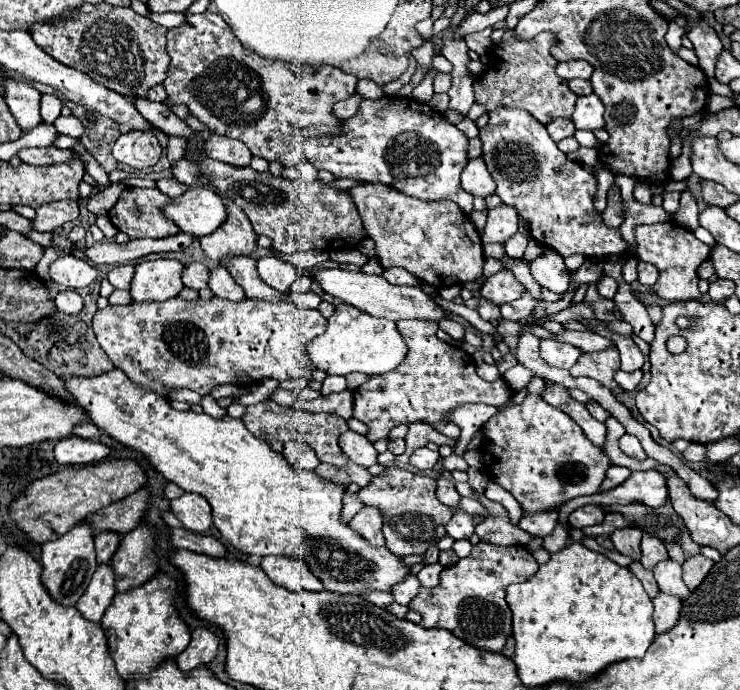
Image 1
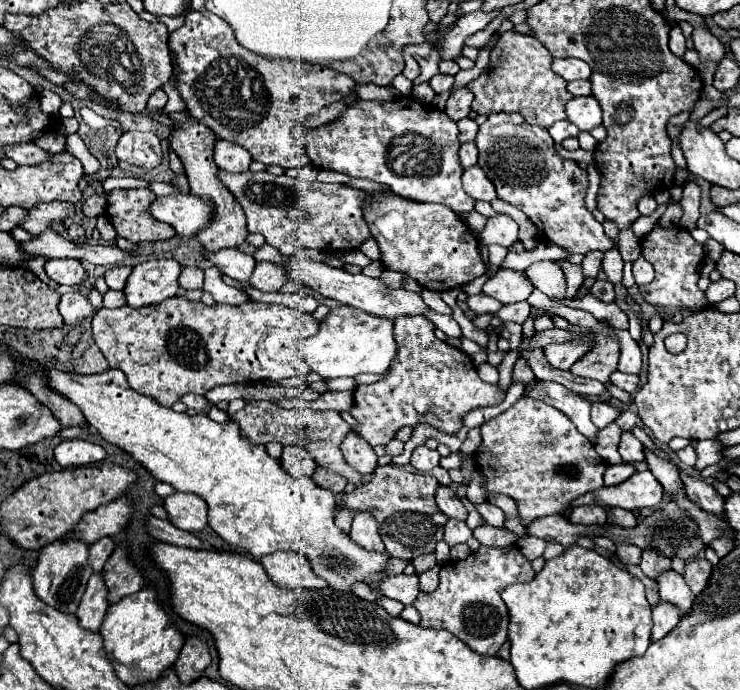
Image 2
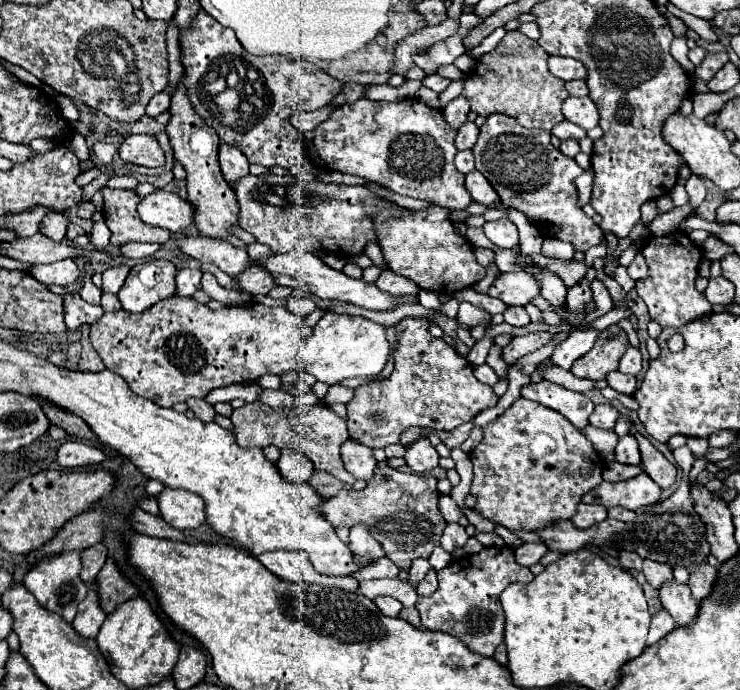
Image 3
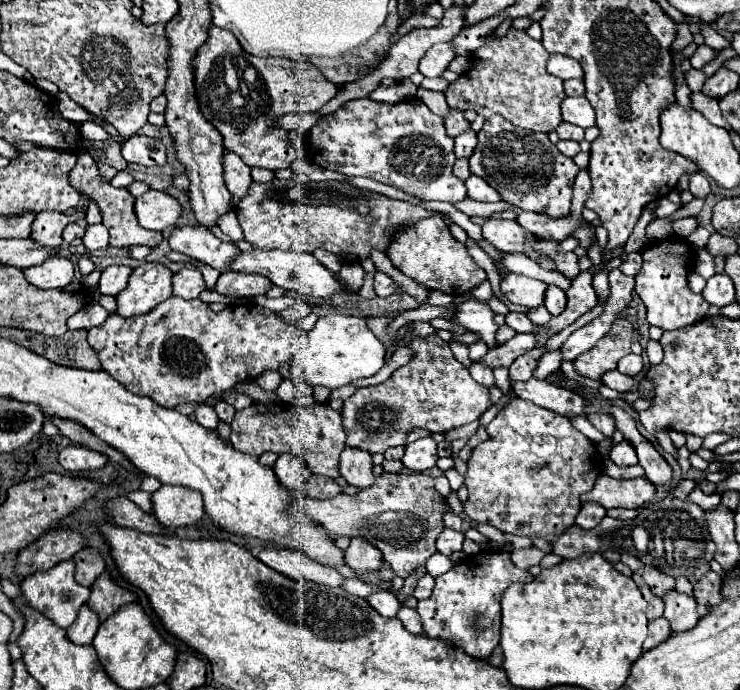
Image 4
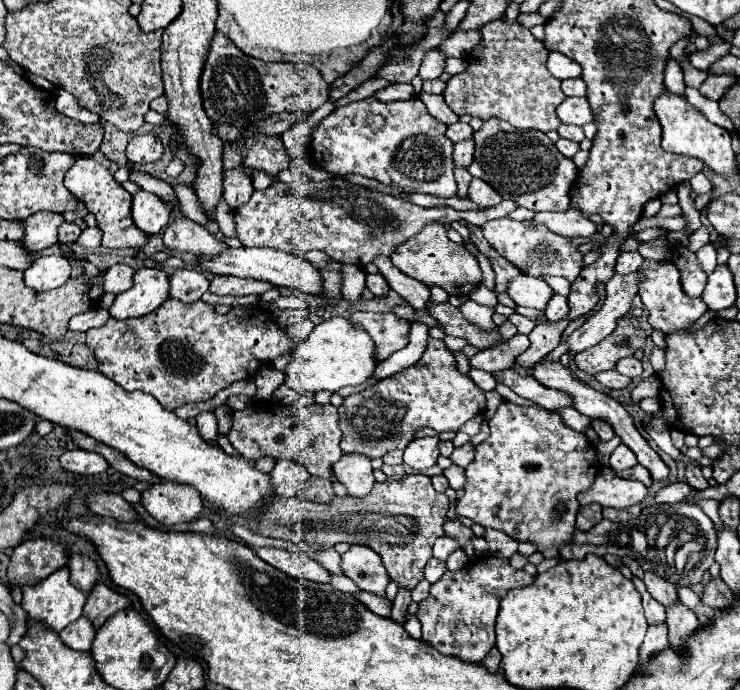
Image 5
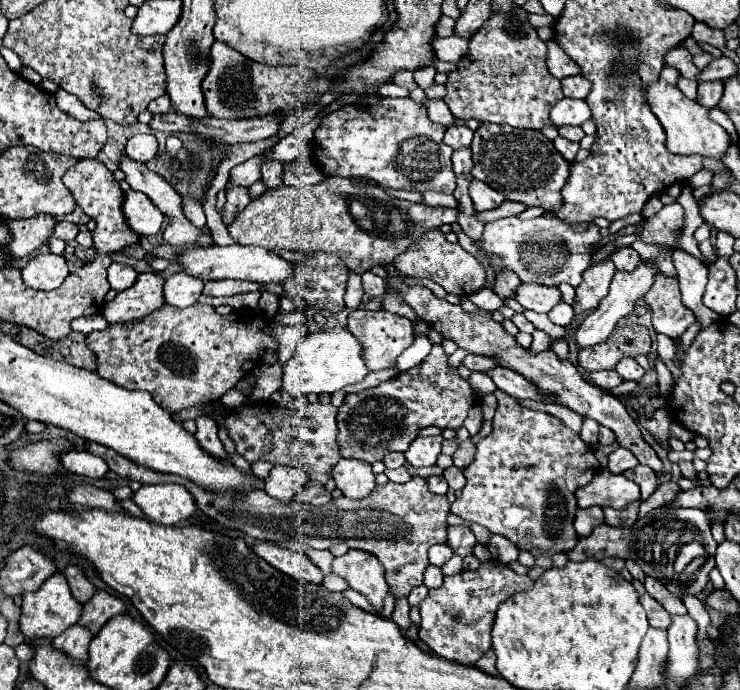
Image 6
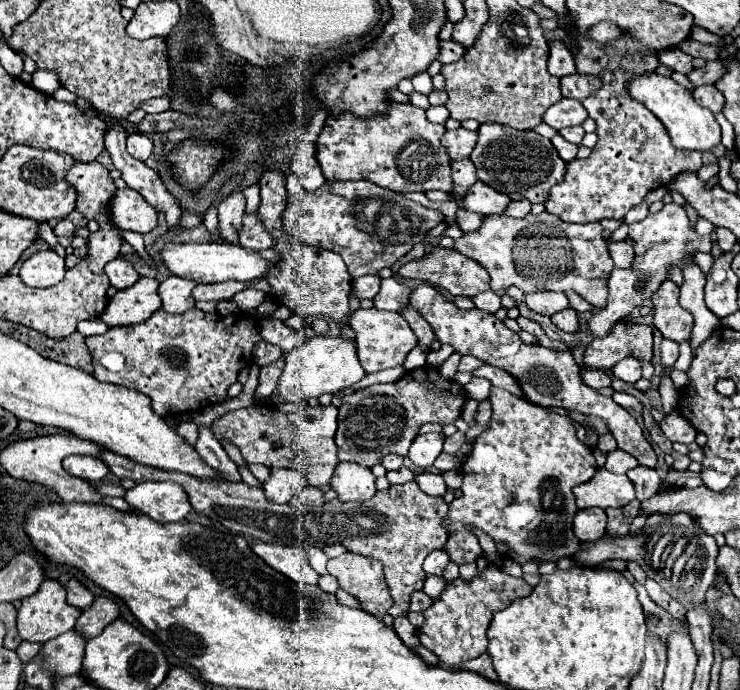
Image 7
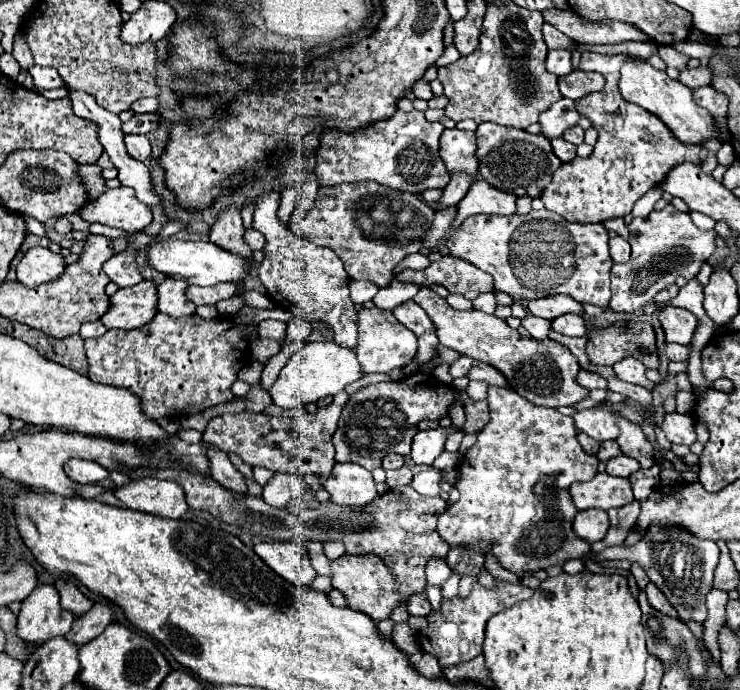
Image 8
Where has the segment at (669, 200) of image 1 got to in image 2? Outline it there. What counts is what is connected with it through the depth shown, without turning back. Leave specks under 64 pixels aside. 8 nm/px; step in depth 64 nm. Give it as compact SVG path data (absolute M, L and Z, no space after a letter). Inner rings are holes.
M668 202L664 214L660 216L658 224L642 236L642 256L654 266L656 277L650 284L640 286L640 292L646 302L652 302L658 306L658 312L662 318L672 318L674 322L682 322L682 308L704 308L708 306L708 300L704 292L698 288L698 268L704 260L706 252L700 242L696 242L690 232L684 232L684 228L662 228L662 226L678 226L682 218L682 210L678 202Z

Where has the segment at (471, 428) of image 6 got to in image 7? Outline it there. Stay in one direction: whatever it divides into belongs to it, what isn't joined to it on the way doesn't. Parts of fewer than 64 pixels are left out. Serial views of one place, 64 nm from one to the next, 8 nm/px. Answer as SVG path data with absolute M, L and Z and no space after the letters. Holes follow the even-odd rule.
M468 400L464 404L464 408L462 408L462 418L464 418L464 422L468 426L476 426L476 410L478 410L478 404L480 402L476 402L476 400Z

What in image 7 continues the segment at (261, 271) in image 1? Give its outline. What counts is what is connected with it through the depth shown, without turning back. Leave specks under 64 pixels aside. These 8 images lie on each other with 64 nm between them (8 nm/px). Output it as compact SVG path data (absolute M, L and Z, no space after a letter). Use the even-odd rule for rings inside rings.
M224 282L224 284L198 284L194 288L194 298L196 300L228 300L236 292L250 288L250 284L240 284L240 282Z

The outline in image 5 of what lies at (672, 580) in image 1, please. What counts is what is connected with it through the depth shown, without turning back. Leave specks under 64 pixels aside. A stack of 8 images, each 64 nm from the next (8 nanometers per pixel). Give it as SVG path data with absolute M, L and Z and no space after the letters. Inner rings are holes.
M676 600L676 604L666 608L666 624L670 630L670 646L676 650L680 650L684 644L684 638L690 636L700 626L696 612L692 612L680 600Z

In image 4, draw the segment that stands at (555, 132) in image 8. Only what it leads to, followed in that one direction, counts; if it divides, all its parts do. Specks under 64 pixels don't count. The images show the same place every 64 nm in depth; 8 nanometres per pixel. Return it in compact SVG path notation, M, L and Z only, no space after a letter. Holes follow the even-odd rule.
M584 96L566 98L562 102L562 120L582 126L582 128L590 128L596 124L596 112L592 110L590 102Z

